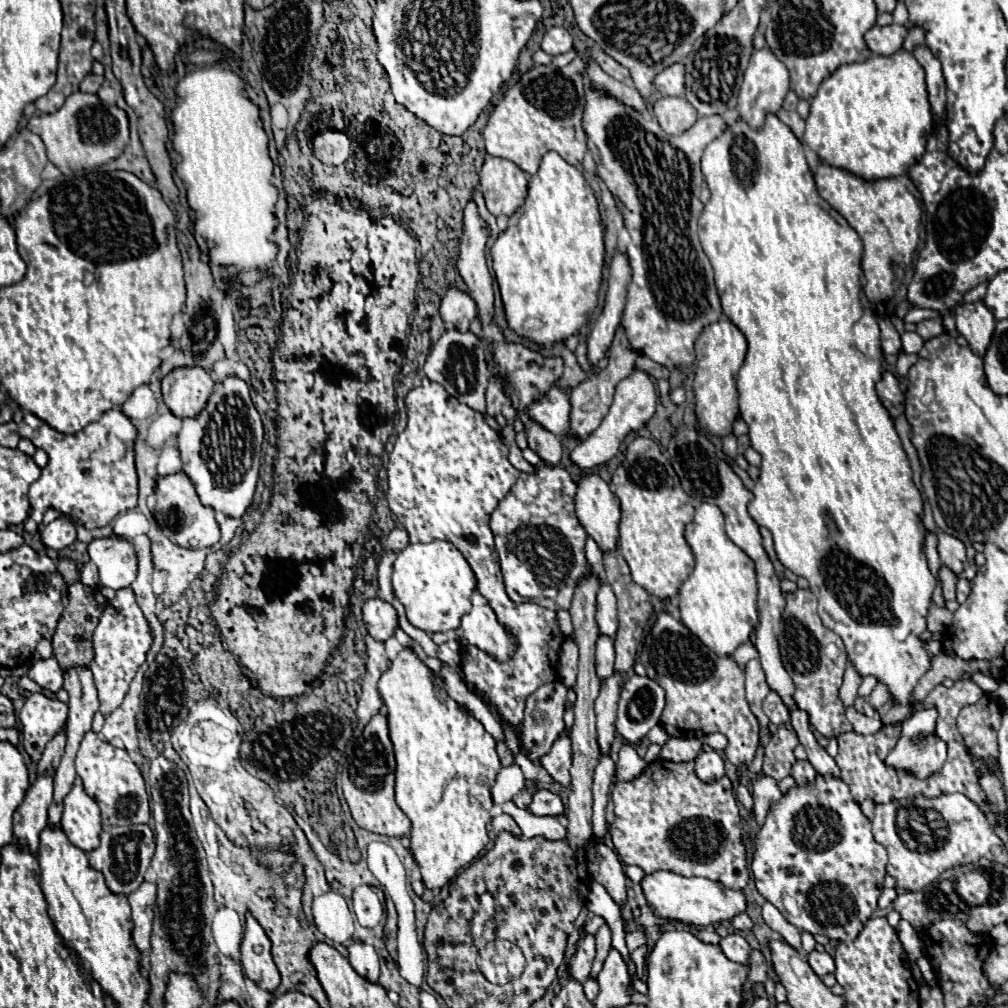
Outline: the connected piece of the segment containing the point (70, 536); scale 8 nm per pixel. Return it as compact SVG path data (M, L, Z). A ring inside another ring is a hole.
M62 515L40 531L40 539L50 549L58 549L58 551L66 549L76 541L76 525L72 523L70 517Z

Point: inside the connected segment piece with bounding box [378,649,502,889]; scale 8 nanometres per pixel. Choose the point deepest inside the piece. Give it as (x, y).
(446, 763)

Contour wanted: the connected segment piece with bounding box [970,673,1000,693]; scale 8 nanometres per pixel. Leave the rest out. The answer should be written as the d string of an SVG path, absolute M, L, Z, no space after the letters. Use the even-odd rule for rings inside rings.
M974 673L970 679L972 679L974 683L978 683L978 685L980 685L980 689L982 689L984 693L994 693L994 691L998 689L998 685L1000 685L996 679L986 677L986 675L982 675L982 673Z

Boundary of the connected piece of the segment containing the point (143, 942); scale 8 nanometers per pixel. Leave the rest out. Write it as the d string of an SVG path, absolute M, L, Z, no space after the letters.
M142 883L134 893L128 895L132 909L132 939L140 951L140 961L150 953L150 931L152 931L152 907L156 901L156 883Z

